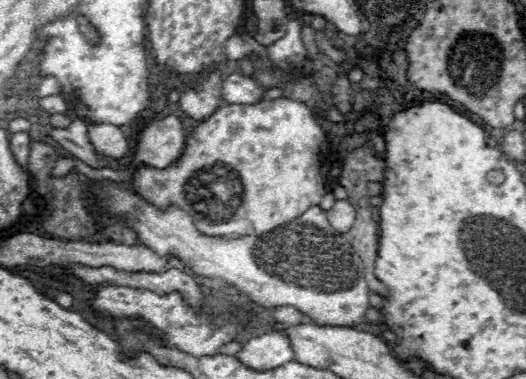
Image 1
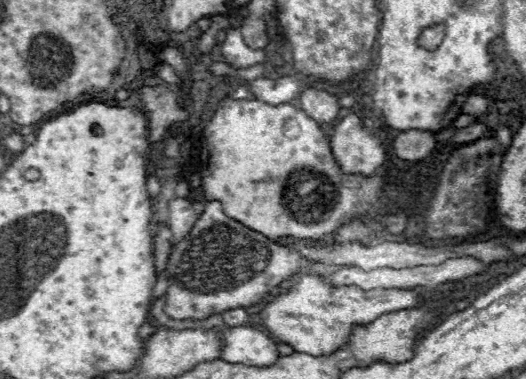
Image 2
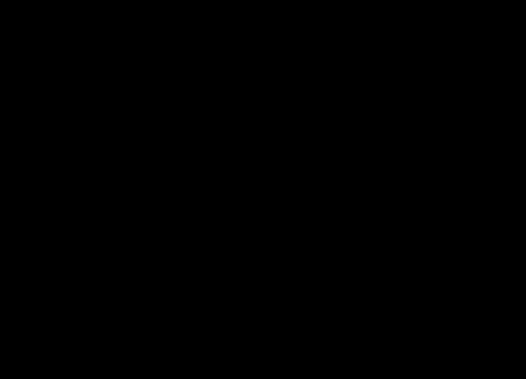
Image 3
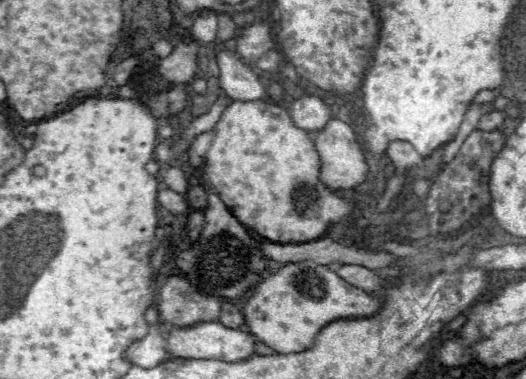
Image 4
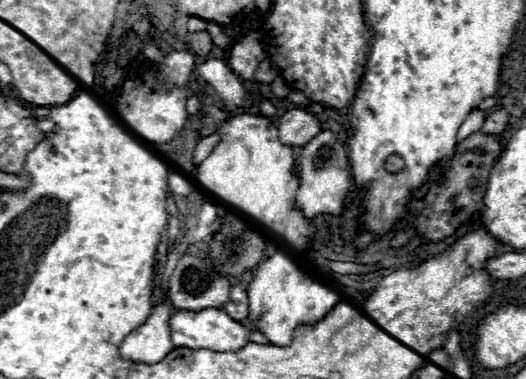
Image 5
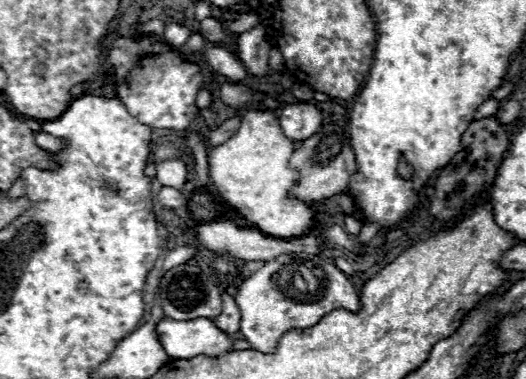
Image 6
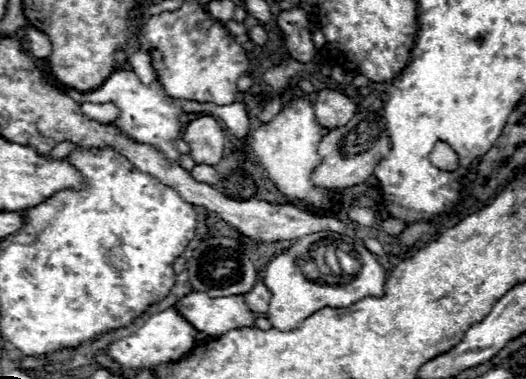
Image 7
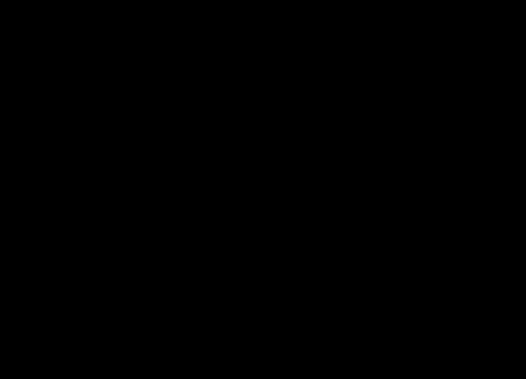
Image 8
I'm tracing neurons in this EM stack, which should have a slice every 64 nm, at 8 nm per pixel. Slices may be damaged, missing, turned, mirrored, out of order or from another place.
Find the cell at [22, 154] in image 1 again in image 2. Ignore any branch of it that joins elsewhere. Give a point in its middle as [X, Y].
[504, 135]

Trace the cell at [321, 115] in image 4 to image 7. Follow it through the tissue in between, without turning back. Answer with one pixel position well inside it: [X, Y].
[332, 110]

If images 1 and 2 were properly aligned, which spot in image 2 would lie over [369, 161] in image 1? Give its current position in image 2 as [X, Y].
[156, 161]

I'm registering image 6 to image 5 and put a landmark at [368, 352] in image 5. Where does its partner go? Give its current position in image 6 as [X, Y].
[363, 359]

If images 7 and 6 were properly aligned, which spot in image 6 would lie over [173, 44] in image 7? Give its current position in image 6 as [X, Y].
[131, 68]

